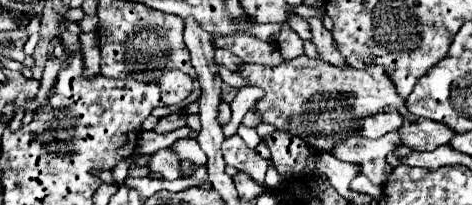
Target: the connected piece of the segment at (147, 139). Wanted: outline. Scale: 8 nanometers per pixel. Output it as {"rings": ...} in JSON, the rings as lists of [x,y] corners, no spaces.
{"rings":[[[189,126],[177,128],[177,130],[173,130],[173,132],[165,132],[165,134],[157,134],[157,132],[149,130],[149,132],[143,132],[143,134],[141,134],[137,152],[153,154],[153,152],[159,150],[159,148],[169,148],[177,138],[195,138],[195,136],[197,136],[197,134],[195,134]]]}

